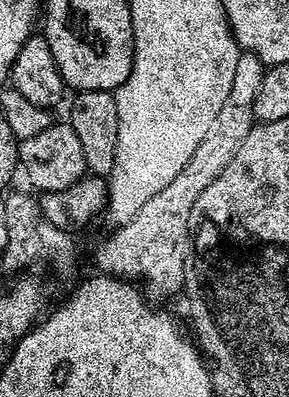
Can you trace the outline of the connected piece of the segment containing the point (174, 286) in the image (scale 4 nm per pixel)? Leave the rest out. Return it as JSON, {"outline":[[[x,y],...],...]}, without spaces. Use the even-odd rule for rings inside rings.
{"outline":[[[241,52],[238,67],[234,70],[234,83],[230,86],[230,95],[226,95],[226,103],[222,103],[222,111],[214,118],[212,126],[206,130],[206,139],[198,143],[198,151],[190,155],[190,163],[178,171],[178,176],[158,195],[154,195],[142,206],[142,211],[134,215],[126,224],[113,228],[112,234],[101,245],[96,253],[96,265],[101,274],[119,277],[133,283],[142,283],[149,294],[160,297],[172,297],[179,294],[184,287],[184,268],[190,260],[190,215],[194,203],[198,203],[198,195],[222,175],[226,163],[234,159],[234,151],[250,135],[253,125],[257,124],[254,115],[254,99],[258,95],[258,87],[262,87],[262,79],[266,66],[254,54]]]}

